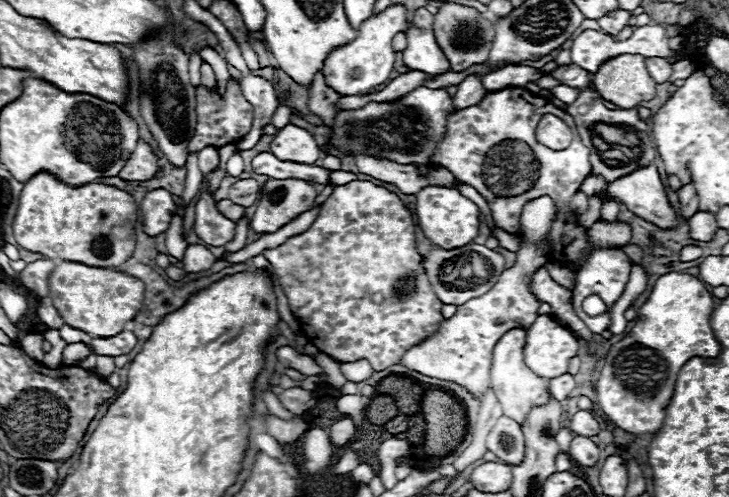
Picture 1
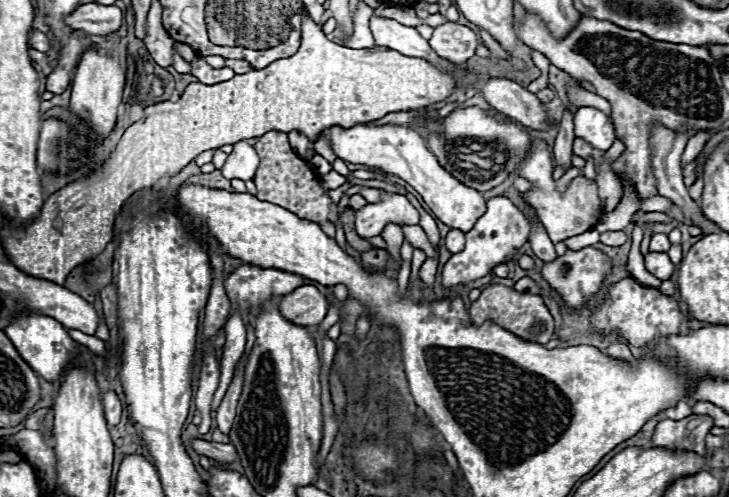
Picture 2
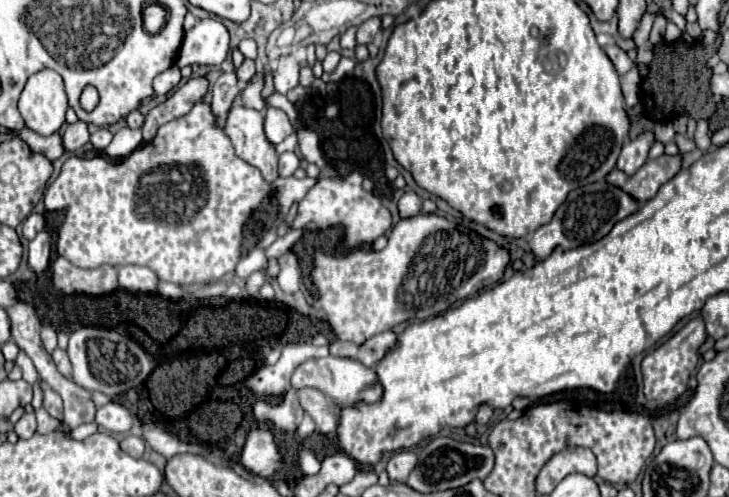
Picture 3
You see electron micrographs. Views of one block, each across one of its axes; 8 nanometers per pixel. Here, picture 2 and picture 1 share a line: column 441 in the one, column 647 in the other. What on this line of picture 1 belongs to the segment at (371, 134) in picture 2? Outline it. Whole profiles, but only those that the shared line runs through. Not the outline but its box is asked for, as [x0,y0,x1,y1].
[608,164,678,228]

